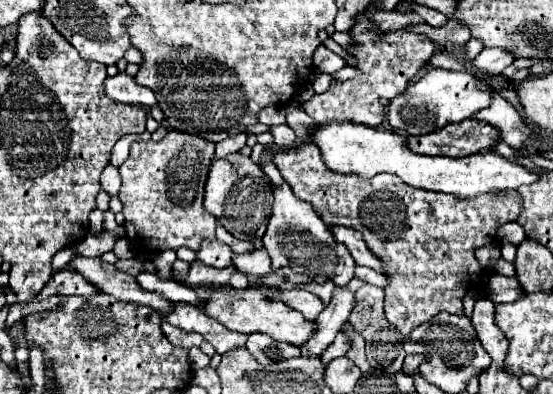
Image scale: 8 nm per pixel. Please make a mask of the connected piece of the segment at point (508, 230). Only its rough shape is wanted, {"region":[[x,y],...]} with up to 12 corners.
{"region":[[516,222],[498,228],[498,240],[520,244],[524,230]]}

